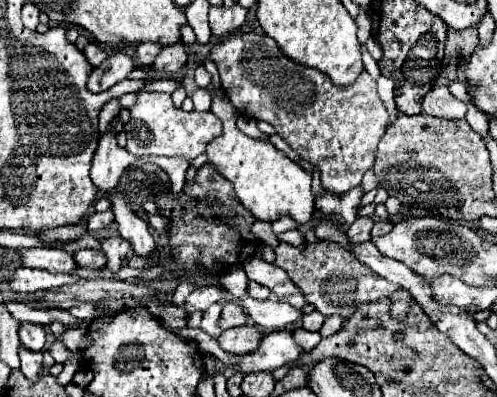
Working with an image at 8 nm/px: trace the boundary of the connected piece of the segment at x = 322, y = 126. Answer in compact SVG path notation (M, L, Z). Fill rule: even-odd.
M230 34L226 40L212 46L210 52L212 60L218 66L222 90L228 96L228 100L234 104L234 108L254 120L270 122L276 132L294 148L294 152L320 168L320 180L322 184L332 192L346 192L360 184L366 170L372 168L378 140L386 132L388 126L388 110L384 108L378 90L376 80L364 70L358 80L348 88L336 88L326 74L306 68L302 64L296 64L294 60L286 58L278 44L266 36L266 34Z

